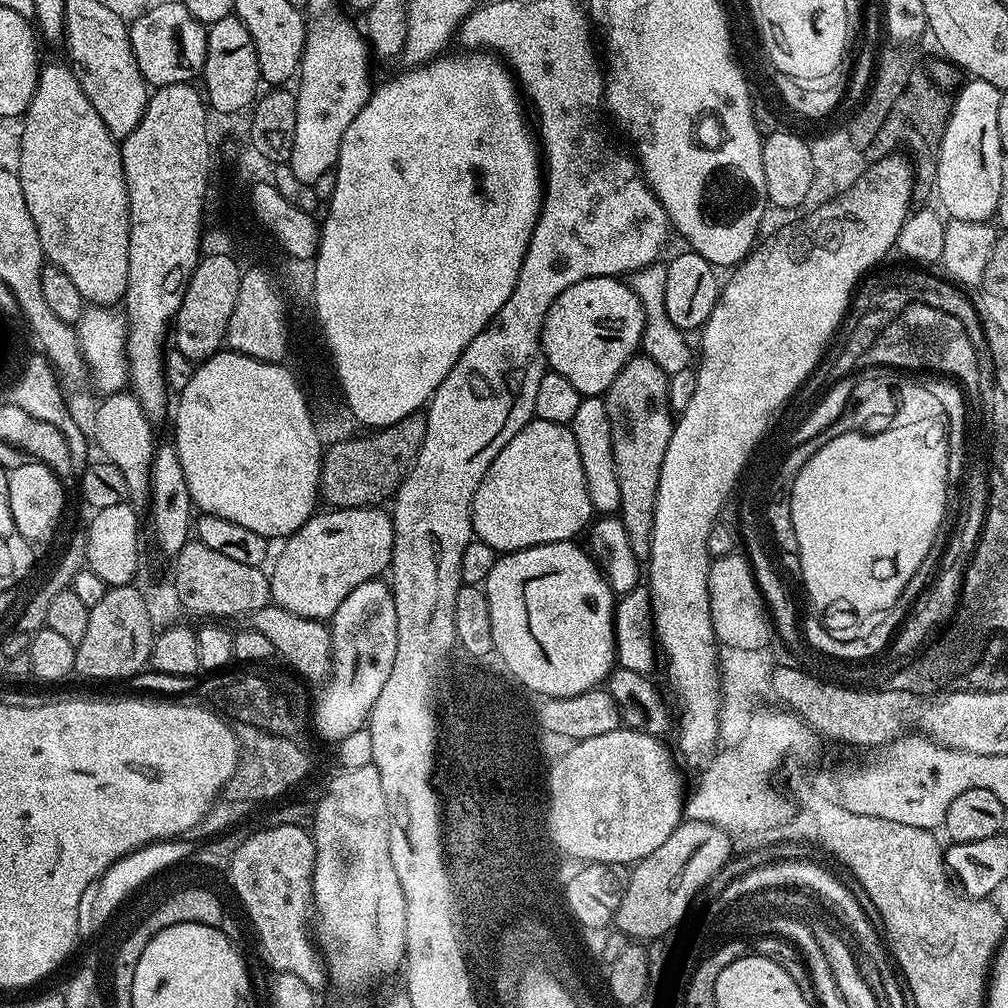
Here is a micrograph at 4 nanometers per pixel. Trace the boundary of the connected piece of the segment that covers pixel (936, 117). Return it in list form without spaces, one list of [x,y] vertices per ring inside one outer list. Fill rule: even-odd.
[[[920,70],[917,76],[916,73],[909,75],[906,90],[902,90],[898,102],[894,102],[894,110],[886,114],[886,122],[882,122],[878,134],[874,134],[874,142],[870,142],[869,161],[881,160],[901,150],[910,157],[913,174],[911,203],[913,209],[927,208],[933,203],[934,196],[930,190],[936,187],[936,163],[940,157],[940,139],[951,115],[952,100],[949,93],[941,90],[928,77],[927,71]]]

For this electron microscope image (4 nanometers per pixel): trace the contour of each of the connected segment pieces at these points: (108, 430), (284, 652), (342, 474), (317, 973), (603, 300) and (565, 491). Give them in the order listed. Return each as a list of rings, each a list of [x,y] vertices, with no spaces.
[[[121,390],[112,395],[105,395],[97,406],[96,413],[92,416],[92,432],[90,428],[90,436],[96,439],[96,444],[100,447],[100,452],[107,463],[118,466],[118,470],[122,470],[122,478],[126,478],[126,490],[128,491],[128,500],[133,505],[147,505],[152,490],[152,457],[156,455],[158,447],[157,441],[152,441],[152,431],[154,425],[151,420],[146,418],[146,414],[142,410],[142,406],[138,402],[138,398],[132,395],[131,391]]]
[[[269,602],[262,606],[262,610],[250,613],[250,626],[258,630],[258,634],[266,634],[270,646],[274,646],[276,656],[284,659],[289,664],[287,667],[297,677],[308,682],[323,682],[328,679],[332,670],[332,630],[325,621],[299,616]]]
[[[423,411],[410,414],[398,422],[394,422],[389,428],[364,434],[361,440],[348,438],[338,442],[336,446],[330,446],[328,452],[323,453],[322,467],[320,470],[319,495],[325,505],[332,508],[366,508],[369,506],[380,506],[384,499],[395,497],[396,491],[400,489],[401,482],[408,477],[412,469],[412,463],[416,461],[416,455],[422,450],[422,442],[426,438],[427,415]]]
[[[280,825],[261,827],[261,832],[242,839],[226,869],[232,888],[260,939],[260,948],[273,973],[298,974],[306,986],[320,990],[326,984],[326,968],[310,932],[312,871],[316,847],[307,828]]]
[[[614,276],[586,278],[570,286],[570,290],[562,290],[562,294],[554,298],[550,310],[544,315],[540,335],[547,367],[562,374],[562,378],[567,378],[574,385],[574,390],[580,392],[581,397],[603,397],[610,382],[614,382],[626,361],[637,355],[644,339],[644,318],[644,307],[640,299],[634,294],[631,283],[623,279]]]
[[[535,418],[529,420],[528,425],[518,434],[514,434],[514,438],[510,438],[510,442],[506,442],[506,446],[502,446],[498,458],[494,458],[494,462],[490,462],[490,466],[472,499],[472,530],[475,539],[482,541],[486,546],[492,547],[497,554],[517,552],[523,548],[533,548],[539,544],[553,544],[559,540],[575,541],[577,539],[576,535],[580,531],[581,535],[589,527],[593,516],[594,509],[590,502],[590,494],[586,490],[586,474],[582,474],[582,458],[578,458],[578,442],[574,442],[571,427],[566,424],[546,422]]]

